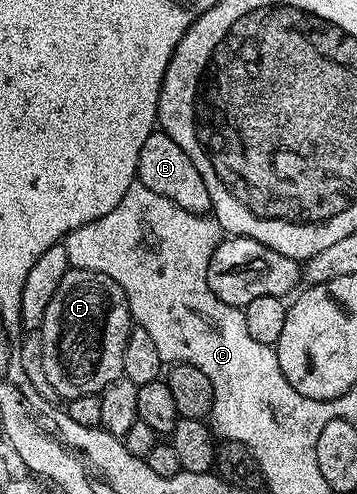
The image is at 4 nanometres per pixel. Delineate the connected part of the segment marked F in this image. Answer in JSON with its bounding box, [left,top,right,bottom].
[39,268,130,400]

